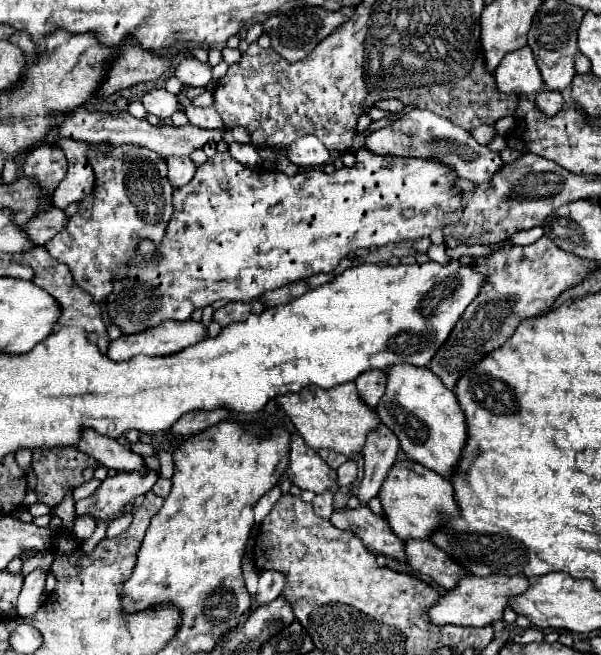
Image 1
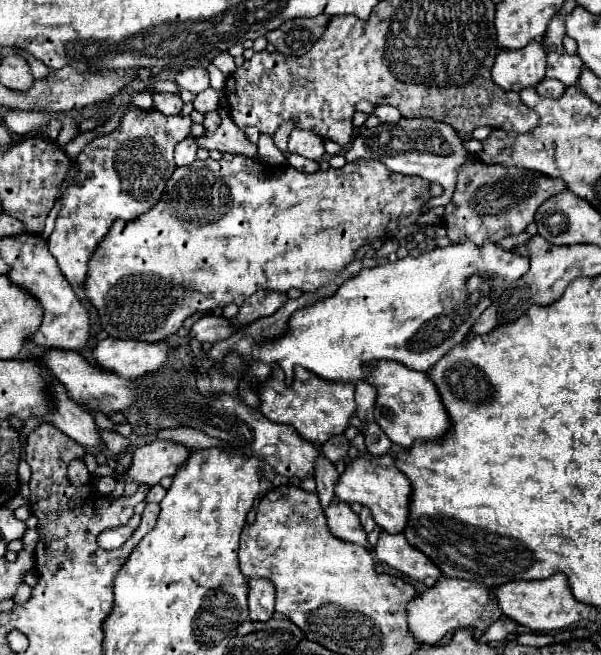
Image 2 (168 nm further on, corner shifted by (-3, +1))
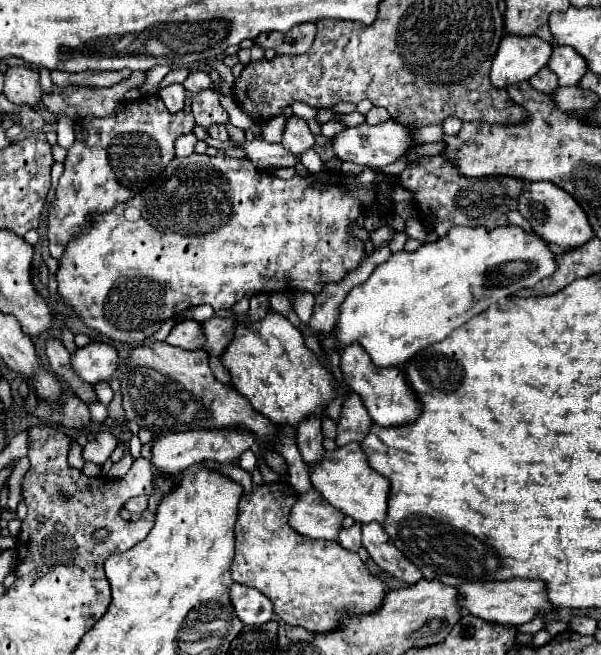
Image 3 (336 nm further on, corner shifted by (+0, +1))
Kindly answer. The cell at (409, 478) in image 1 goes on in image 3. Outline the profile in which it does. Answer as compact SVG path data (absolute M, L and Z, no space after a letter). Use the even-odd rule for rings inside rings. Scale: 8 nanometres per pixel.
M348 443L336 451L326 451L322 461L310 465L310 483L312 489L318 491L332 507L340 509L344 515L350 515L356 523L384 521L388 507L388 479L374 469L368 469L368 461L358 443Z

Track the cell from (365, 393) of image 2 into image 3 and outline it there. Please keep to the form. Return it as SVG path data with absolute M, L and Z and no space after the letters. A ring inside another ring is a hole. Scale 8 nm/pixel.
M350 393L348 399L342 405L342 413L338 417L338 431L336 431L336 445L342 447L352 441L362 441L368 435L368 429L372 425L372 419L368 417L368 411L364 409L360 397L356 393Z

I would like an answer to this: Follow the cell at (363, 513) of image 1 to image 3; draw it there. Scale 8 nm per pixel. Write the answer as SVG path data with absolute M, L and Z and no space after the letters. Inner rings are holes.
M310 489L298 495L298 501L290 509L288 525L312 539L336 539L342 519L344 515L338 509L326 505L326 501Z

